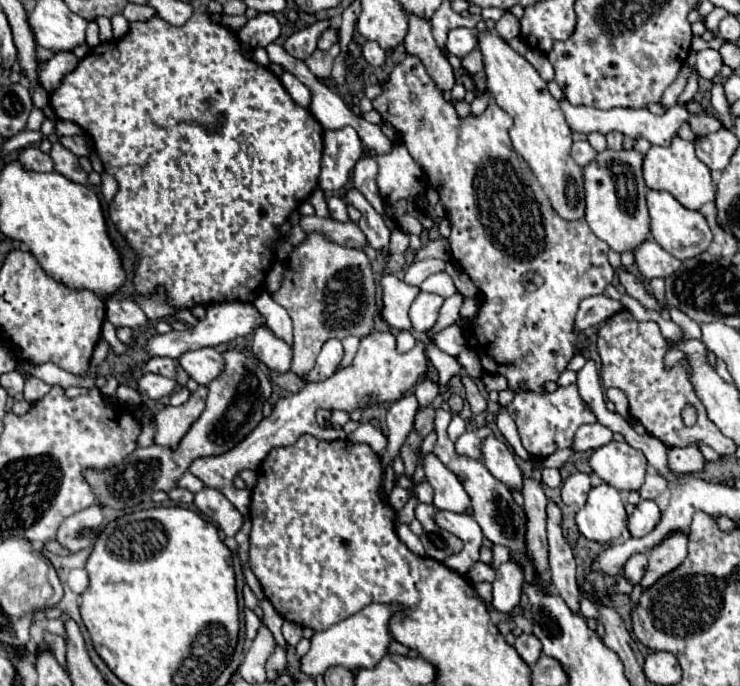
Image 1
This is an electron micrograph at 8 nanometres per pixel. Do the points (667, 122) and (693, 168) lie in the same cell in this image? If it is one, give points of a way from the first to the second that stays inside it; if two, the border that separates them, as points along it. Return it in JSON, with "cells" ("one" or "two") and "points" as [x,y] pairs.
{"cells":"two","points":[[652,145],[664,147],[670,146],[672,144],[672,141],[678,136]]}

